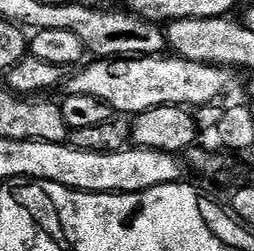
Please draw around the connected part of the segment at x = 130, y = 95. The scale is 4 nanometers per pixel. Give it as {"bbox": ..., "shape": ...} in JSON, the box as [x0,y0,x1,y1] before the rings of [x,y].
{"bbox":[67,53,233,117],"shape":[[[161,53],[143,57],[96,59],[92,64],[89,62],[81,66],[75,72],[77,75],[67,80],[67,94],[86,93],[86,97],[98,97],[106,101],[106,105],[110,105],[113,112],[124,117],[135,117],[143,111],[162,105],[195,109],[223,100],[224,90],[232,83],[233,72],[229,68],[179,57],[167,59],[166,56],[167,54]]]}

